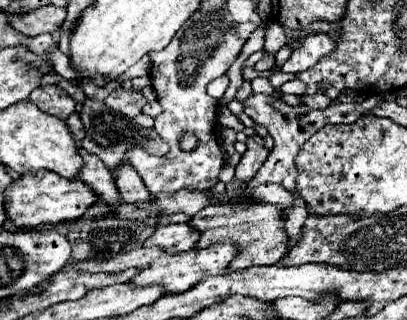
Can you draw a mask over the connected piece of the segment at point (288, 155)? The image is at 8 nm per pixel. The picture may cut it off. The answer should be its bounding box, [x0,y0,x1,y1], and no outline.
[242,93,380,191]

